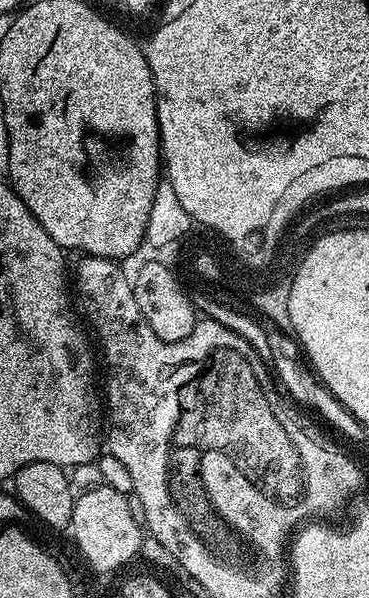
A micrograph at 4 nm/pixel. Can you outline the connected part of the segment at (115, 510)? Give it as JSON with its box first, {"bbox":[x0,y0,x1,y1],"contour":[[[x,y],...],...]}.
{"bbox":[74,484,144,571],"contour":[[[97,484],[74,499],[76,529],[79,532],[79,543],[86,550],[88,558],[94,565],[113,566],[121,571],[133,558],[139,557],[144,537],[143,527],[132,520],[131,509],[125,494],[116,492],[116,488],[108,488]]]}

